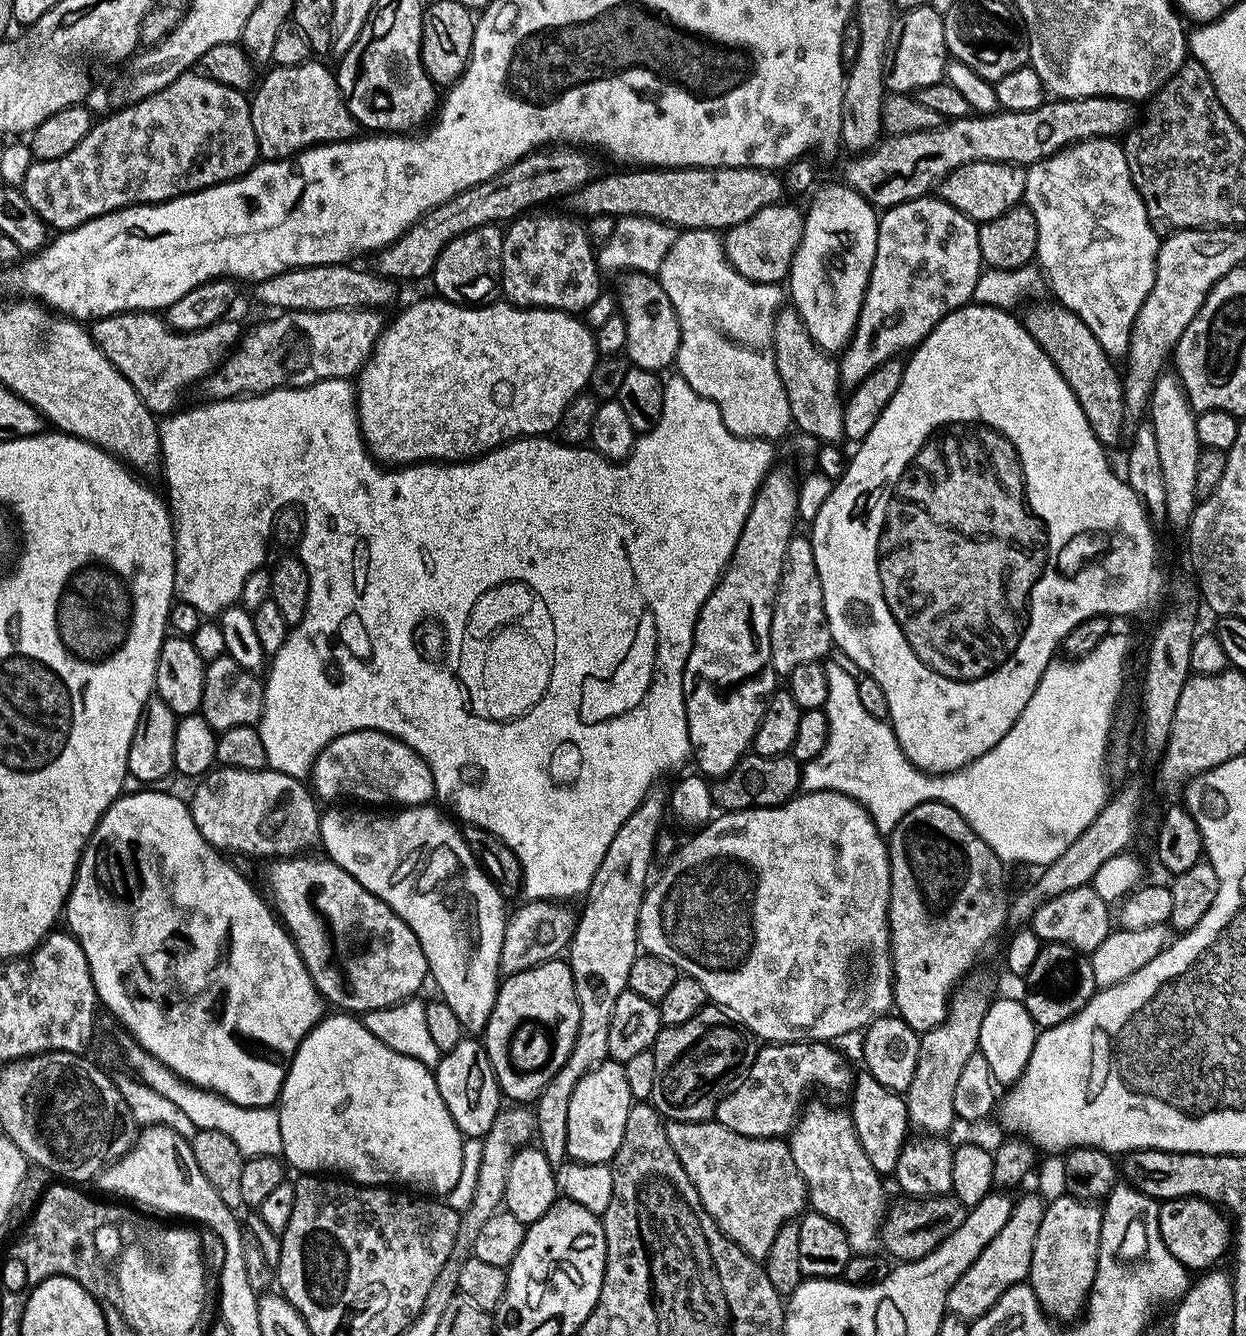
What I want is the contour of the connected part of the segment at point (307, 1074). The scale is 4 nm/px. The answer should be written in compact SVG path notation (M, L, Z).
M325 1015L316 1027L308 1031L295 1056L291 1057L284 1077L284 1089L280 1091L278 1111L280 1113L280 1129L282 1130L282 1153L289 1169L297 1168L300 1174L343 1174L347 1179L357 1184L373 1186L403 1186L408 1190L419 1190L436 1198L444 1198L447 1192L456 1188L460 1175L464 1172L465 1137L461 1136L454 1118L450 1118L450 1110L446 1110L446 1102L442 1102L442 1094L438 1094L436 1077L433 1069L420 1064L414 1058L398 1054L390 1050L355 1015L331 1016Z

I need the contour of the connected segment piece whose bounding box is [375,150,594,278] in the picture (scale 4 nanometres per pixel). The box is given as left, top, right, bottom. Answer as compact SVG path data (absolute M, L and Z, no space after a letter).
M572 150L565 164L555 164L556 160L552 156L536 156L540 154L529 154L523 160L519 160L516 164L509 164L504 171L499 172L497 176L492 176L486 182L476 184L472 188L468 188L465 192L460 192L454 198L450 198L446 202L442 202L437 208L432 208L424 213L411 228L405 230L397 240L393 241L387 247L379 249L375 267L379 269L383 275L389 278L401 278L400 276L424 276L427 277L431 273L432 268L436 264L438 254L442 254L442 250L454 238L458 238L464 232L469 232L475 228L481 228L484 224L496 224L505 220L510 222L516 217L530 208L534 204L540 204L543 200L552 200L555 196L571 193L573 190L580 188L589 180L593 179L592 164L583 156L583 151Z

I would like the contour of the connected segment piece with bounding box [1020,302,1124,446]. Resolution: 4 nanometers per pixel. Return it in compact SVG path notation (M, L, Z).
M1038 302L1020 314L1020 321L1078 398L1100 442L1110 446L1114 436L1119 435L1124 414L1123 377L1119 369L1117 372L1113 359L1102 347L1093 327L1090 324L1088 326L1077 311L1068 308L1054 302Z

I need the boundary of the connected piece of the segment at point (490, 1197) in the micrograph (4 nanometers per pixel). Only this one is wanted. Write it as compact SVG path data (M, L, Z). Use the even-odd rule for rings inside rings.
M508 1106L496 1115L496 1121L487 1136L483 1137L480 1148L480 1165L476 1168L476 1197L468 1208L468 1213L463 1213L460 1221L460 1230L465 1237L474 1238L478 1230L482 1230L482 1222L490 1218L501 1207L502 1193L506 1186L506 1170L510 1166L512 1156L516 1149L527 1145L528 1139L533 1139L536 1131L536 1117L531 1111L528 1112L524 1106Z

